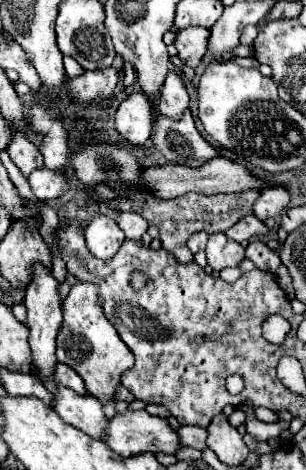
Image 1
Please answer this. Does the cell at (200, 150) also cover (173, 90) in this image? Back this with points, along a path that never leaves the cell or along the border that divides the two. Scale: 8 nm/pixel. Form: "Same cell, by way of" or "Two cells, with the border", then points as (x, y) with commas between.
Two cells, with the border (159, 114), (168, 116), (170, 119), (173, 120), (180, 120), (181, 116), (187, 110), (189, 110)

